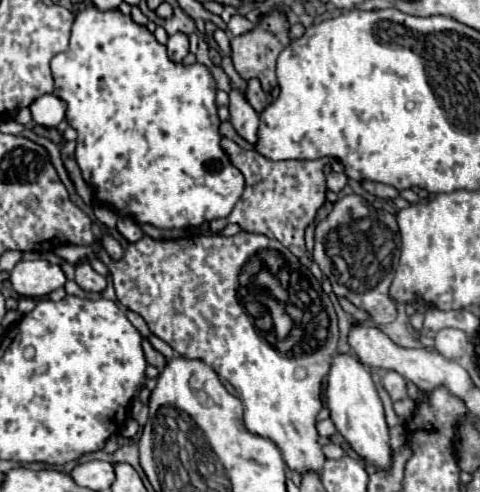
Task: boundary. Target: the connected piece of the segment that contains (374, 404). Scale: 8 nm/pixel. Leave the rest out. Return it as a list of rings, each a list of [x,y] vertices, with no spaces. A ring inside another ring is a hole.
[[[338,352],[332,356],[330,372],[326,376],[326,406],[330,410],[330,420],[336,424],[336,430],[364,458],[364,464],[390,468],[392,450],[388,446],[388,426],[384,420],[384,408],[368,368],[356,356]]]

